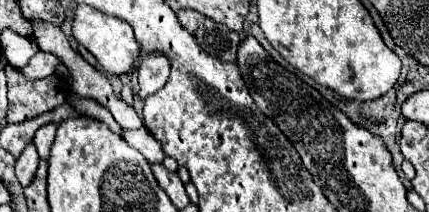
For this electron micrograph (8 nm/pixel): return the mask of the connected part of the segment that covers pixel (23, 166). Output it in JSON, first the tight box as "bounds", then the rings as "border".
{"bounds":[16,144,40,188],"border":[[[28,144],[24,148],[24,152],[20,154],[20,158],[16,160],[16,178],[18,178],[22,188],[26,188],[34,180],[34,174],[36,174],[36,168],[38,168],[38,160],[40,158],[36,154],[34,144]]]}

